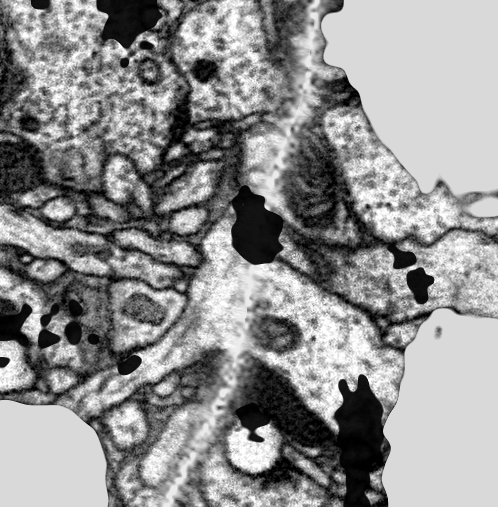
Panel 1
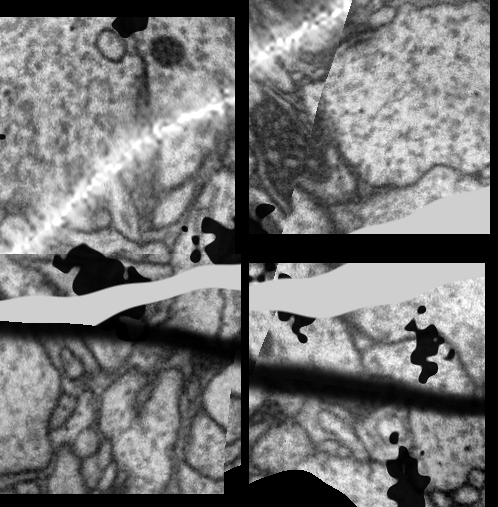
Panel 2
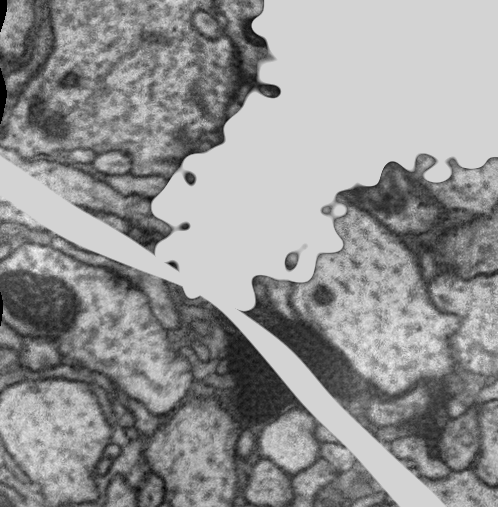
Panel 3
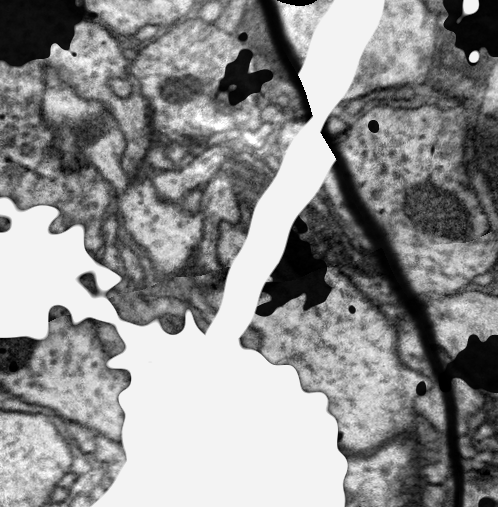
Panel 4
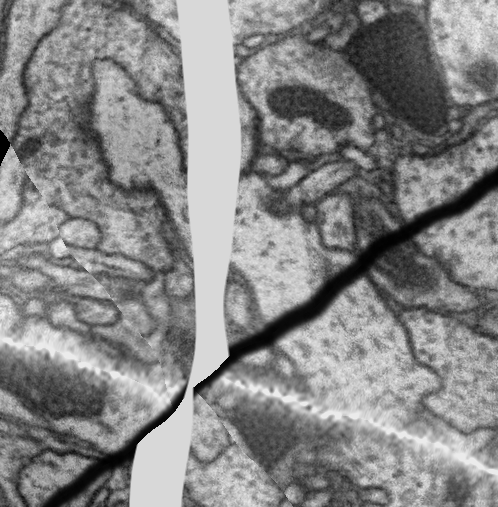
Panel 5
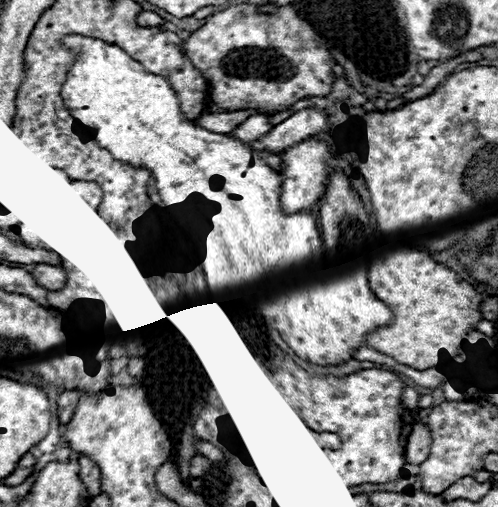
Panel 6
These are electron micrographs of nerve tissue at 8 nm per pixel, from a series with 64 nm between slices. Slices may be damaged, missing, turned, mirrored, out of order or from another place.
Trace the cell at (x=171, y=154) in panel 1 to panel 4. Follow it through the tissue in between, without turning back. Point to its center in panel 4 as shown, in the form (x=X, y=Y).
(x=171, y=185)

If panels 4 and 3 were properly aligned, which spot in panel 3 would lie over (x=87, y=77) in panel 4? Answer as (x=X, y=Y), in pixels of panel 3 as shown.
(x=178, y=12)

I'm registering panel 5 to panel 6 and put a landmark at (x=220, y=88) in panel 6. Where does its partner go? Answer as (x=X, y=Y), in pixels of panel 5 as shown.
(x=269, y=123)

